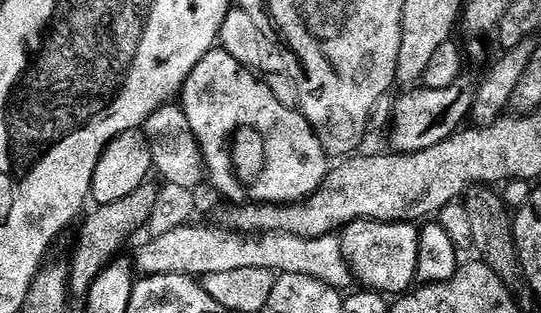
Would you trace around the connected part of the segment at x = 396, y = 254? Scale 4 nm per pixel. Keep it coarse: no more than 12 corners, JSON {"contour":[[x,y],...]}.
{"contour":[[357,219],[339,244],[352,276],[387,297],[412,290],[420,228]]}

